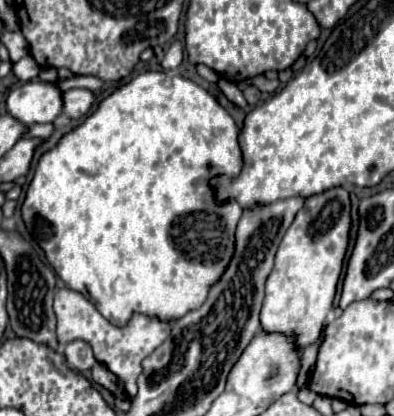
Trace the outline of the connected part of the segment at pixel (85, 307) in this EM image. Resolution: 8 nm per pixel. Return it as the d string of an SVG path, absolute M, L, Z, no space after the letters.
M59 289L55 295L55 315L57 315L57 339L59 343L69 343L75 339L83 339L93 347L93 353L99 363L107 365L123 383L129 397L137 393L137 377L141 373L141 361L151 355L171 333L169 323L161 323L147 315L133 315L127 327L115 327L107 323L107 319L95 309L91 301L87 301L81 293L71 289Z

